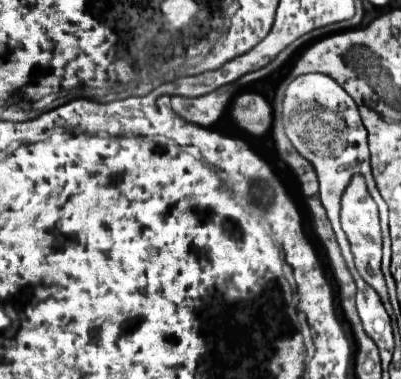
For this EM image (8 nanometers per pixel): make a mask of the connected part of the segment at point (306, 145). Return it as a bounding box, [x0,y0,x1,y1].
[283,74,371,252]

